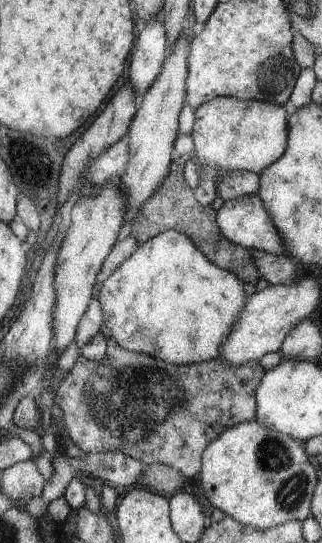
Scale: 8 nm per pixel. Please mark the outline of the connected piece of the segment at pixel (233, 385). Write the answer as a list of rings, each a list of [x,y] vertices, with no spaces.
[[[113,338],[108,339],[108,356],[98,364],[80,354],[74,368],[68,371],[56,386],[55,402],[64,412],[64,421],[62,425],[58,425],[58,440],[62,450],[64,439],[69,438],[85,453],[120,451],[148,466],[152,463],[168,465],[184,478],[192,478],[198,472],[202,472],[202,456],[211,442],[226,429],[243,422],[254,421],[258,415],[256,392],[262,384],[265,369],[259,360],[248,361],[238,366],[222,359],[170,366],[158,358],[128,352],[118,344]]]

